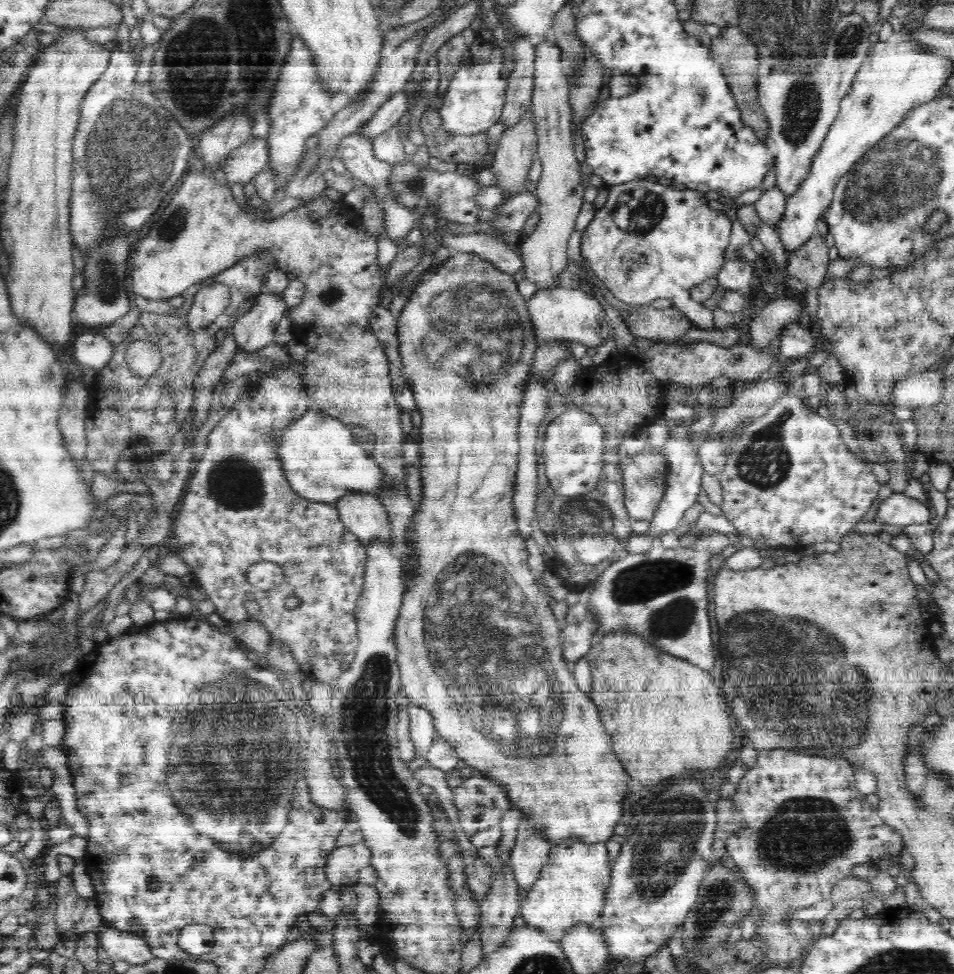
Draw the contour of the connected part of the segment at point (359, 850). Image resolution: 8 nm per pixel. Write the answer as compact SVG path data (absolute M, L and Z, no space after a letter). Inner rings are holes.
M364 843L340 846L329 852L325 873L331 885L355 885L358 882L358 871L370 865L370 850Z

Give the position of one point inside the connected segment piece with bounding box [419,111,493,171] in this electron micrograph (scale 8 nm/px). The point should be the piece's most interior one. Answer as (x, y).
(469, 151)

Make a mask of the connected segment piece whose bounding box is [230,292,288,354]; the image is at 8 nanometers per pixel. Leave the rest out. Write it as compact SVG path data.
M260 292L254 299L252 308L240 315L230 328L238 349L249 354L274 343L276 326L288 309L282 295Z

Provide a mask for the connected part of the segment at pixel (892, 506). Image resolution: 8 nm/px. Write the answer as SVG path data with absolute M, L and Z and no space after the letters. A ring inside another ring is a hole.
M892 493L882 500L874 522L906 526L907 524L922 524L929 522L933 516L933 509L917 499L905 496L904 493Z

